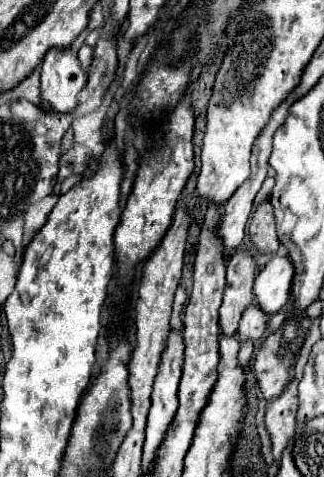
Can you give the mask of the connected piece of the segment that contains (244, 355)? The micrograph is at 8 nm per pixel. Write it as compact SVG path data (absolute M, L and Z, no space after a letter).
M244 343L244 345L240 347L240 351L238 351L238 367L240 367L240 369L246 369L246 367L250 365L252 351L254 351L252 343Z

